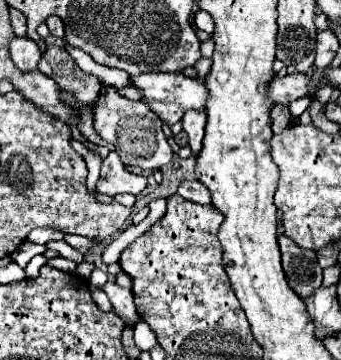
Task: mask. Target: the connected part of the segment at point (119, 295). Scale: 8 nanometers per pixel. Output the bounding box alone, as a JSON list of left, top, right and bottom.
[103,282,139,320]

